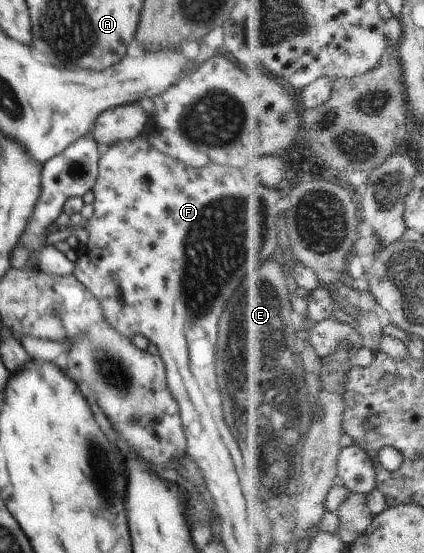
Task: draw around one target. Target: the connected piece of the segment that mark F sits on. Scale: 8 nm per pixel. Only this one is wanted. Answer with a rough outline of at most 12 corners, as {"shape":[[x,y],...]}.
{"shape":[[102,149],[73,275],[164,361],[186,451],[245,517],[216,372],[280,187]]}

